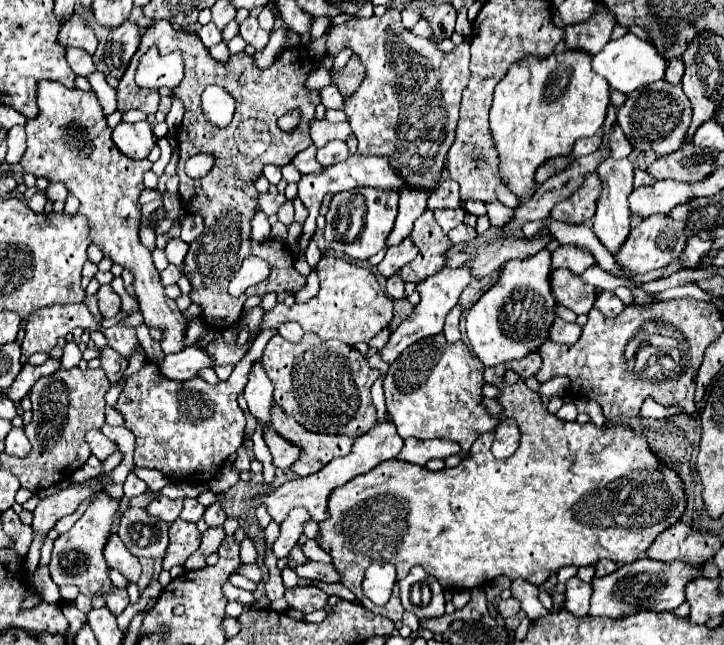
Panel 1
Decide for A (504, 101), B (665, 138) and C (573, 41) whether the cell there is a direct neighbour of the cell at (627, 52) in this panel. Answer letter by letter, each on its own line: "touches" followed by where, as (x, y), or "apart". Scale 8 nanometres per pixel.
A: touches (600, 75)
B: touches (644, 86)
C: touches (601, 49)

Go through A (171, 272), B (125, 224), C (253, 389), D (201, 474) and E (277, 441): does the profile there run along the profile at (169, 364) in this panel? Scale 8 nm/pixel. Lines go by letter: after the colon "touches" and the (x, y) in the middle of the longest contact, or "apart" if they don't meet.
A: apart
B: touches (176, 352)
C: apart
D: touches (171, 379)
E: apart

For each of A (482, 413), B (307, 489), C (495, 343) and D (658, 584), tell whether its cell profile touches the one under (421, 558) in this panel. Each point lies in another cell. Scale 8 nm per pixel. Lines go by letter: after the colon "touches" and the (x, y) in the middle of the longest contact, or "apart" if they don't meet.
A: touches (478, 438)
B: touches (349, 481)
C: touches (510, 360)
D: touches (631, 561)

